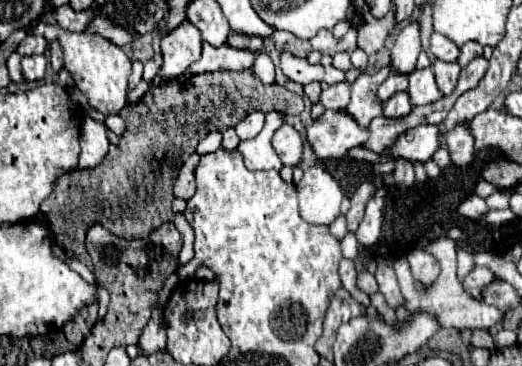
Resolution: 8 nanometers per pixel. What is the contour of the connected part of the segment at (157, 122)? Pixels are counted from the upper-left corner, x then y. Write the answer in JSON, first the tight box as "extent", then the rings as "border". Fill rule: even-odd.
{"extent":[40,70,304,264],"border":[[[252,70],[194,74],[186,80],[174,78],[162,84],[150,84],[150,90],[140,102],[126,104],[120,110],[126,132],[118,138],[118,144],[110,144],[108,154],[94,170],[64,174],[54,192],[42,202],[40,210],[48,216],[58,246],[72,252],[82,264],[84,257],[88,257],[86,233],[96,222],[116,236],[134,240],[146,238],[152,228],[174,220],[174,178],[182,162],[194,154],[196,144],[210,130],[224,132],[254,110],[278,110],[284,114],[302,114],[304,110],[304,100],[298,94],[276,82],[264,86]]]}

